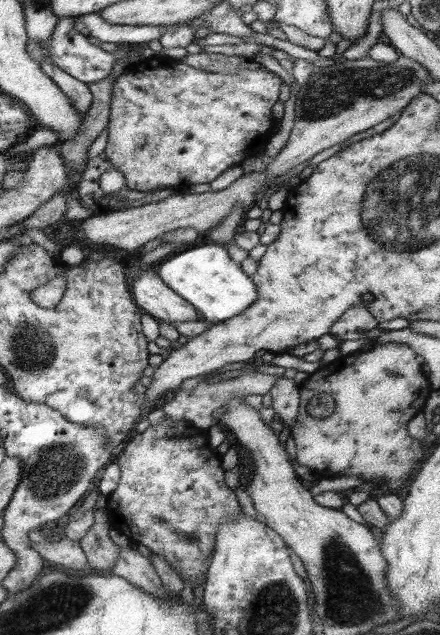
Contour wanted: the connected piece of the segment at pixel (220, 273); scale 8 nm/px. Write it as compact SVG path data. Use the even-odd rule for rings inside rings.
M201 245L175 253L175 257L161 263L159 279L163 279L163 283L167 283L179 297L189 301L199 311L203 323L211 325L239 317L259 299L259 287L255 279L245 275L241 265L229 259L229 253L223 249L223 245Z

